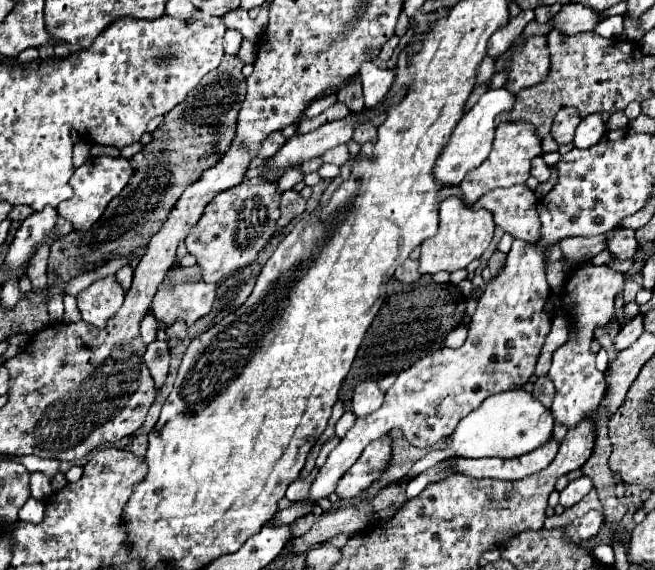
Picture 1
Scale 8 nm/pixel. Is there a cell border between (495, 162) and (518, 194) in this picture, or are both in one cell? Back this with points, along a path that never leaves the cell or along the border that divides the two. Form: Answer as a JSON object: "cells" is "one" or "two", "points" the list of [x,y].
{"cells":"two","points":[[471,206],[474,206],[478,202],[478,199],[481,199],[486,193],[489,193],[492,189],[508,188],[512,187],[512,185],[525,184]]}

